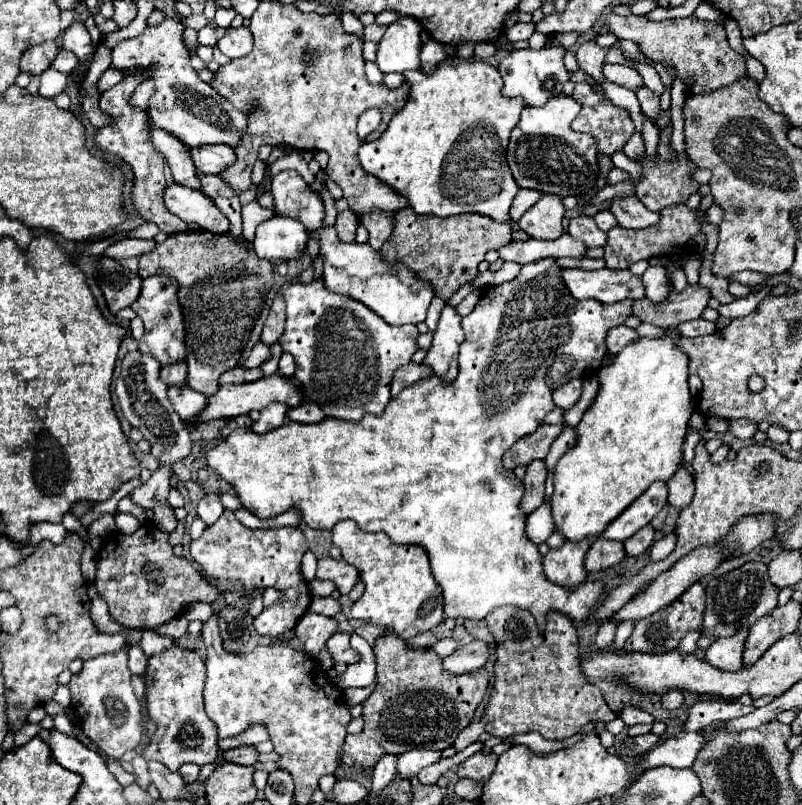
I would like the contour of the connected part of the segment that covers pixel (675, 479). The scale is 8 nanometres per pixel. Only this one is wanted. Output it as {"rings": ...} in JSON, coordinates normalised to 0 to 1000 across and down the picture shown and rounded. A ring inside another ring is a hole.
{"rings":[[[847,583],[834,598],[832,598],[832,605],[834,605],[834,625],[844,632],[852,632],[854,627],[859,627],[862,617],[864,617],[864,593],[857,583]]]}

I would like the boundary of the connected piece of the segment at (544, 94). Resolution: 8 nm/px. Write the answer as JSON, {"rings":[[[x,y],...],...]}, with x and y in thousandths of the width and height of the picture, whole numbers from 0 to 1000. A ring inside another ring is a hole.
{"rings":[[[677,58],[672,63],[650,61],[630,68],[622,78],[622,91],[627,98],[627,120],[650,120],[657,133],[677,133],[687,120],[700,116],[702,106],[709,98],[709,91],[702,81],[702,68],[702,58]]]}

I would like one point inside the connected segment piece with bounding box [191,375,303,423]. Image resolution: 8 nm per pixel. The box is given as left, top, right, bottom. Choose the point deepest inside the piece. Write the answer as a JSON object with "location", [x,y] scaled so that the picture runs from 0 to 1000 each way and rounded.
{"location":[287,498]}

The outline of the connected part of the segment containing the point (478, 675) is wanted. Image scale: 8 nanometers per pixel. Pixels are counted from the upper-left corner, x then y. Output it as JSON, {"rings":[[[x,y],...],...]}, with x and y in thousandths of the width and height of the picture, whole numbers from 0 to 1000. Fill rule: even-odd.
{"rings":[[[483,784],[468,799],[470,816],[470,856],[453,873],[455,903],[445,913],[435,913],[425,935],[425,950],[438,953],[448,963],[458,963],[473,940],[483,935],[505,935],[515,930],[555,930],[565,925],[567,916],[582,903],[592,888],[595,876],[602,871],[612,839],[605,831],[595,831],[582,839],[565,839],[550,826],[550,816],[537,806],[512,806],[495,786]]]}

